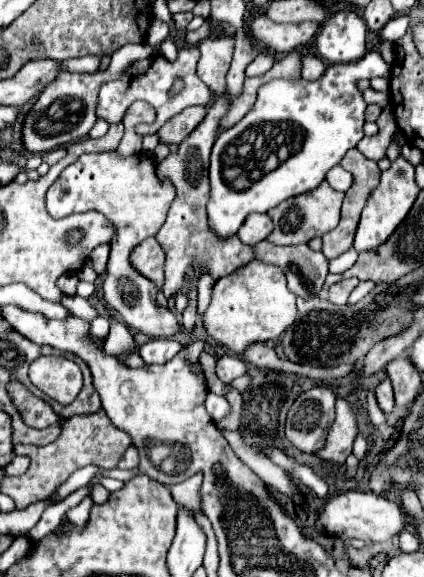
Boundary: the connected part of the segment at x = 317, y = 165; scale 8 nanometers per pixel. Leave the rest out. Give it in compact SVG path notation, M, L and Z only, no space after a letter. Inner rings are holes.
M370 50L360 64L328 66L326 74L316 82L272 80L264 84L258 92L254 108L234 128L224 130L214 142L210 156L210 228L214 228L218 236L230 236L238 232L248 214L268 212L288 198L314 190L324 180L326 172L342 160L346 150L354 148L362 138L366 102L362 100L362 92L356 88L356 80L384 74L390 74L390 66L382 60L378 50ZM266 158L278 158L278 166L270 172L266 172Z

